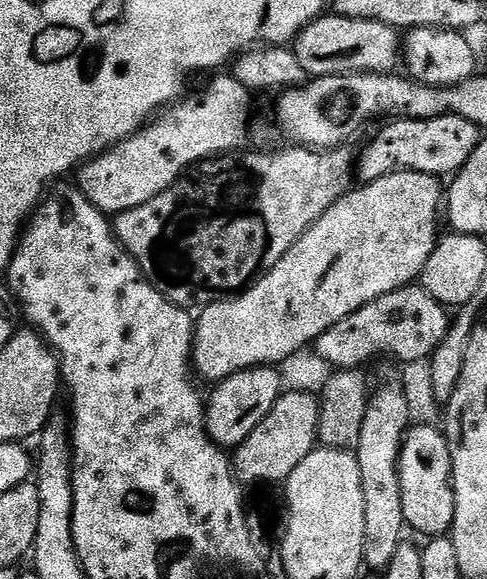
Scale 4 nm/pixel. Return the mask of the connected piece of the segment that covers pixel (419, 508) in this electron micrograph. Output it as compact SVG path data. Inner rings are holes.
M417 423L415 426L409 427L408 432L404 436L404 443L400 446L400 481L402 482L402 514L404 515L405 525L409 529L412 528L416 532L421 532L424 538L431 538L433 536L445 535L451 529L454 522L454 490L452 489L452 463L450 462L450 446L448 445L448 437L444 435L439 427L431 428L428 424Z

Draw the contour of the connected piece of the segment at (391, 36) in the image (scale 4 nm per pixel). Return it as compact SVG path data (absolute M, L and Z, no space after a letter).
M325 14L312 21L296 37L294 51L302 70L306 70L310 78L359 72L392 74L402 64L402 36L397 29L377 20Z

